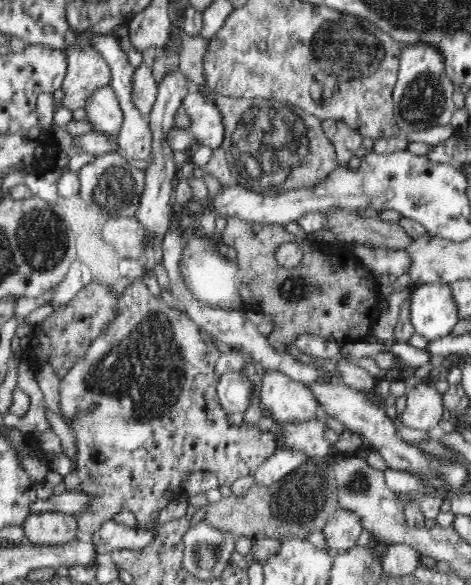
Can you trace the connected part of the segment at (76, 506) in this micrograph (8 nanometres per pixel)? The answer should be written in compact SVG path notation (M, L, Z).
M82 487L79 490L66 490L64 493L59 495L51 495L47 499L37 499L35 502L29 505L30 513L41 513L41 512L53 512L59 511L75 515L76 517L81 511L84 511L91 498L84 493Z

